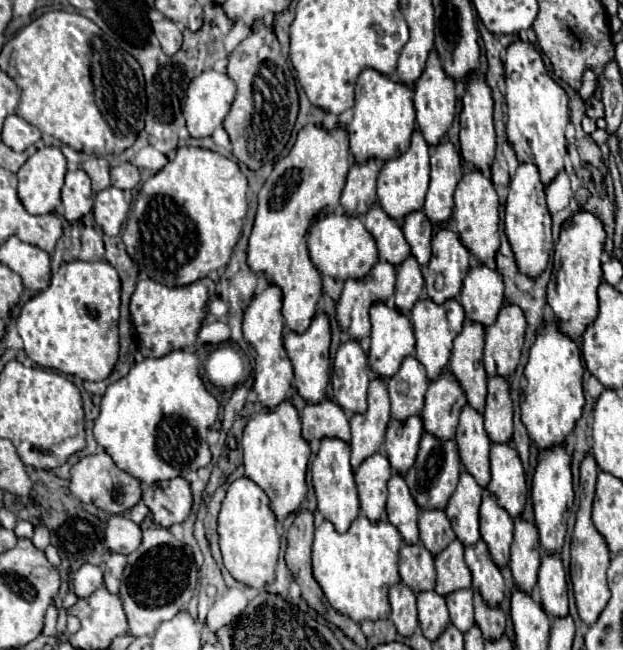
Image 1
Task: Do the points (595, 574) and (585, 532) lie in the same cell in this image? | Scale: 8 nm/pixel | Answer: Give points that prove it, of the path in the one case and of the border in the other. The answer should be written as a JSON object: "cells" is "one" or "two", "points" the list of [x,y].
{"cells":"one","points":[[587,552]]}

